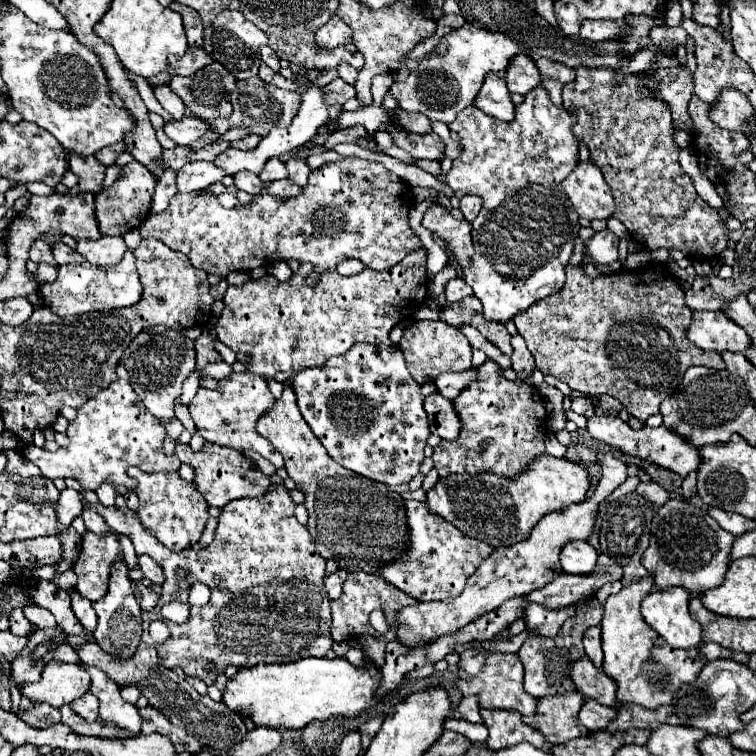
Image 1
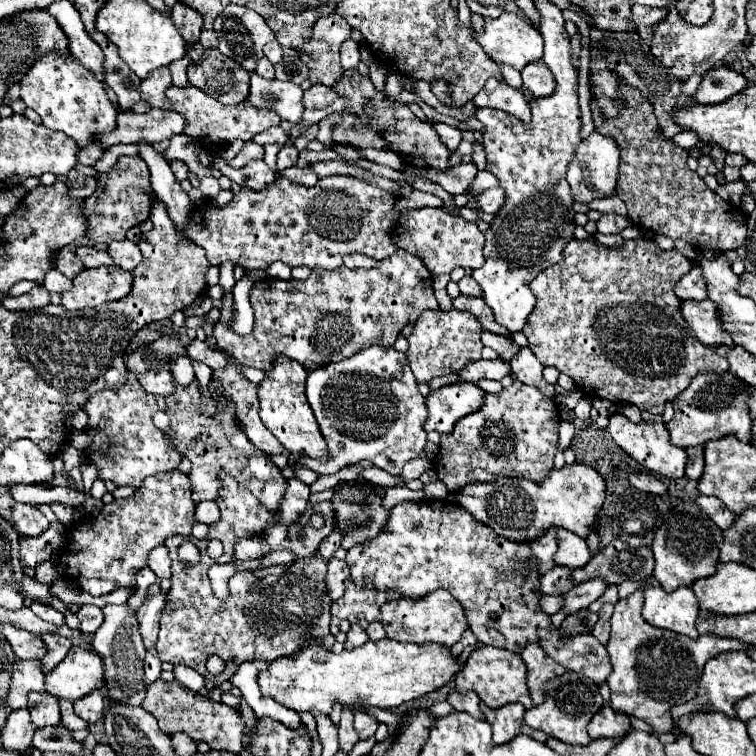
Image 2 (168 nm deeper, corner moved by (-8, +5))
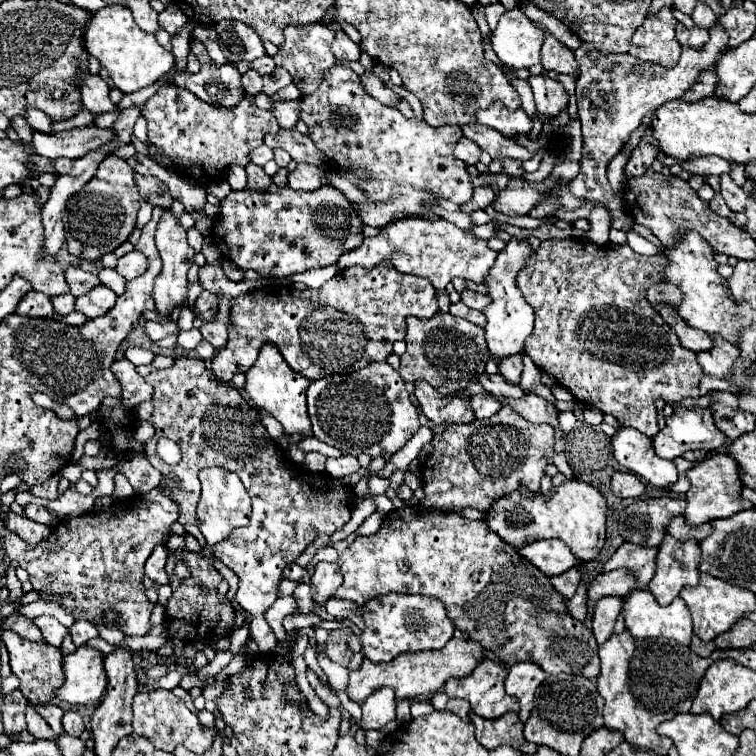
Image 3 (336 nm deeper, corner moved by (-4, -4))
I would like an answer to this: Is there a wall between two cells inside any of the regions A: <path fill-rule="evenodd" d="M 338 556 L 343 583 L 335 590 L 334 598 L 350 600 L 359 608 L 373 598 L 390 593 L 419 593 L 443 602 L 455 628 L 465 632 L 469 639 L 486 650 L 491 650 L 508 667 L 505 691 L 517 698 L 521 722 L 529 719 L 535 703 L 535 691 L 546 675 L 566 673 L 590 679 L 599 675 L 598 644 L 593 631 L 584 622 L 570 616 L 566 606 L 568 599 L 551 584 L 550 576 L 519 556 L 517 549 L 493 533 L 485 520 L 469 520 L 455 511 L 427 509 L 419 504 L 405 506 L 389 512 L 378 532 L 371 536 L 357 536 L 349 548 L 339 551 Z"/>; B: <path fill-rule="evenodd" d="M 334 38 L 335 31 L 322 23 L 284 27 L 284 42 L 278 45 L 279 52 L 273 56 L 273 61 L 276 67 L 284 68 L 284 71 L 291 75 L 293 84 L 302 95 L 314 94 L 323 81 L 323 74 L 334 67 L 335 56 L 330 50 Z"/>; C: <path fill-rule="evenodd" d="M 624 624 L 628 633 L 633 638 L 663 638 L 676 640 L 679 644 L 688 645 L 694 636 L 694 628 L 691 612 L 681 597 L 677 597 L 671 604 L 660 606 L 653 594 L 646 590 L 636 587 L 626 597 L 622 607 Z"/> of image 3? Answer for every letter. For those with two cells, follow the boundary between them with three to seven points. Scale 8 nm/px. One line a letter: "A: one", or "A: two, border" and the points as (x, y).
A: two, border (508, 667), (518, 661), (532, 661), (546, 674)
B: one
C: one

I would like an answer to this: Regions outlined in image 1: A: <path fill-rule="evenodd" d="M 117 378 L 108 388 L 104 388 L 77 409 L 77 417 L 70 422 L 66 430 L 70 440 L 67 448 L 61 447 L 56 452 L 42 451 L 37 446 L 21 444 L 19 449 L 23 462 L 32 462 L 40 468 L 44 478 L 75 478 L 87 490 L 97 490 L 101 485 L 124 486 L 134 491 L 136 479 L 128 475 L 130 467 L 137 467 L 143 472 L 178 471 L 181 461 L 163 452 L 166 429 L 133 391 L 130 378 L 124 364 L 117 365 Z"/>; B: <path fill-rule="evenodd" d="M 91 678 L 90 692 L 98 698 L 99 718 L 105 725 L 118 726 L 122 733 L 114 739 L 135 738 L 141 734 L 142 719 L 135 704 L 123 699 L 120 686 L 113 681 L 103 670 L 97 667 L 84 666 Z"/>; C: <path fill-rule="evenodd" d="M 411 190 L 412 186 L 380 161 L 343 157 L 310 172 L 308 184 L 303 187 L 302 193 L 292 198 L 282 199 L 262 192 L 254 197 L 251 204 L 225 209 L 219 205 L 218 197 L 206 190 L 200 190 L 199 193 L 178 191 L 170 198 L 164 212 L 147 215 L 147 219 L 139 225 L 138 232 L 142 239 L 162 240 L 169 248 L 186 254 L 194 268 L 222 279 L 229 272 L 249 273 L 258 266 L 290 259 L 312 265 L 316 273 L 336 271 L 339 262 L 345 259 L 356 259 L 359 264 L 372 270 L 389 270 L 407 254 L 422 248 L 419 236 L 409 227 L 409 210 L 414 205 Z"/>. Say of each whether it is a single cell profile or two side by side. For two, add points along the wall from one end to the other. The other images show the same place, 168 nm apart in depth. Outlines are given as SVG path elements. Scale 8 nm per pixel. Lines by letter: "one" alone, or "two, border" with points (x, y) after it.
A: one
B: one
C: one

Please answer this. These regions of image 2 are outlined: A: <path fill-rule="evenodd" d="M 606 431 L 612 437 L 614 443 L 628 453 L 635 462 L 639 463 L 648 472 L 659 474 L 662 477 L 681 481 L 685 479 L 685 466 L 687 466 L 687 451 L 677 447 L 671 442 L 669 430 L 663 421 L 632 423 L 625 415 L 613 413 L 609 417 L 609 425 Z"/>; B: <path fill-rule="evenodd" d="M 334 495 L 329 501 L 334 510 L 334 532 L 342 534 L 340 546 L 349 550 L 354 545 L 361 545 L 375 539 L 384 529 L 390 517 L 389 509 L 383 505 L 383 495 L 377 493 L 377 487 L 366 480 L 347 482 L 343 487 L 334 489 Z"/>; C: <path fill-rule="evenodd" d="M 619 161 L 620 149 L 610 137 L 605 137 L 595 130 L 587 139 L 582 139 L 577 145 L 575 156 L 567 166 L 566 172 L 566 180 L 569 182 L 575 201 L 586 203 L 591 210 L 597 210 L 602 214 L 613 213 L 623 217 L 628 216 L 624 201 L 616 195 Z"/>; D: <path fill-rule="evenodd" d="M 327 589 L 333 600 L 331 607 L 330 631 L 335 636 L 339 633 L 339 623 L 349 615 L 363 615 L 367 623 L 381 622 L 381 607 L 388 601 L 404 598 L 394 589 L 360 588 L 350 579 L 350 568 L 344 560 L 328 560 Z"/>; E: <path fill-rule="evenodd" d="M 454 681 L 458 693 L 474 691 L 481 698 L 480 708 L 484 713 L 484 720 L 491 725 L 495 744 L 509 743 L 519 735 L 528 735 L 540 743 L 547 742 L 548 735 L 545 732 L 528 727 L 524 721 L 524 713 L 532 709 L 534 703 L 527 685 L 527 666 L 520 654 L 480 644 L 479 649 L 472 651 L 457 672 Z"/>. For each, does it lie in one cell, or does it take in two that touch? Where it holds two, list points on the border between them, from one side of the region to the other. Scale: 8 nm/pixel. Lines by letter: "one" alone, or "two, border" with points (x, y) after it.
A: one
B: one
C: two, border (615, 194), (613, 193), (586, 203)
D: two, border (349, 578), (343, 583), (342, 594), (333, 601)
E: two, border (481, 705), (495, 708), (515, 701), (525, 710)

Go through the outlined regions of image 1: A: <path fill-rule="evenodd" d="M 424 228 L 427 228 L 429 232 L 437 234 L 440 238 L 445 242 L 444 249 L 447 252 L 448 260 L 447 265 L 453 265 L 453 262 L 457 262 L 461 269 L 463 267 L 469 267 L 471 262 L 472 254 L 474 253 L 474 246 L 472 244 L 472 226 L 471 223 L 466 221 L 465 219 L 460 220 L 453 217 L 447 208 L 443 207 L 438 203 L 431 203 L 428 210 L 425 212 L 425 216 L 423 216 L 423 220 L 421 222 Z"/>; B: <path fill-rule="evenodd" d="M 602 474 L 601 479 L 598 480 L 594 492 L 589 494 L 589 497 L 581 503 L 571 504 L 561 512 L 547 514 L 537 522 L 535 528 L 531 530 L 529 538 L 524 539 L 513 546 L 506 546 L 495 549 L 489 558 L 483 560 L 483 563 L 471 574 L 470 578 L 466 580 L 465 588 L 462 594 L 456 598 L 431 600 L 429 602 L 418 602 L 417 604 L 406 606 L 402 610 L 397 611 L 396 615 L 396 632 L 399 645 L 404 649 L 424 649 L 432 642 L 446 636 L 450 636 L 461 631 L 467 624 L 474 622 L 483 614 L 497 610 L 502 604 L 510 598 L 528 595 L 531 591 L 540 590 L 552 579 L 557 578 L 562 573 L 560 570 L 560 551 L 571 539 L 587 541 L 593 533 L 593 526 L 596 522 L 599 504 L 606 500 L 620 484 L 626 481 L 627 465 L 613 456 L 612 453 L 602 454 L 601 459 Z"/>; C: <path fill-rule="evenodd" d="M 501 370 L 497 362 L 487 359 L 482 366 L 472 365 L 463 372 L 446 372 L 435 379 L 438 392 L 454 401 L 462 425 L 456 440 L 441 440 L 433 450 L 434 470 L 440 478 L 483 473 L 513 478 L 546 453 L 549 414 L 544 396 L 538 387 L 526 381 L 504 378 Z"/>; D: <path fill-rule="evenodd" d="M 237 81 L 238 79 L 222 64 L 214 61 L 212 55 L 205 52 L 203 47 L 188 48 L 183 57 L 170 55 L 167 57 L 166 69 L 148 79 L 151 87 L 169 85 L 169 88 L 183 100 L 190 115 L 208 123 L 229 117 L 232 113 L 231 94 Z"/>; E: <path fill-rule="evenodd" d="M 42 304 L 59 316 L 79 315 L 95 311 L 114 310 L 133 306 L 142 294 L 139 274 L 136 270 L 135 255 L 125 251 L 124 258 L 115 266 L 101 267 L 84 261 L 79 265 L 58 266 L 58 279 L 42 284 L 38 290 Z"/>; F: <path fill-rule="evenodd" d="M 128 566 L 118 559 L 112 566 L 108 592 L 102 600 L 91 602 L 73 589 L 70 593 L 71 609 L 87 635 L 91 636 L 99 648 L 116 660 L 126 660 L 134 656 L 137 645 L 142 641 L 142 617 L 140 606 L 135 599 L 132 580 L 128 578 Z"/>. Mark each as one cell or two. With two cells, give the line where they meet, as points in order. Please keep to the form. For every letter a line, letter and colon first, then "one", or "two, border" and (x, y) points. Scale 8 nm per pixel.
A: one
B: one
C: two, border (478, 367), (476, 369), (476, 380), (454, 401)
D: two, border (213, 61), (191, 75), (175, 74), (168, 84)
E: one
F: two, border (92, 602), (97, 621), (91, 635)

